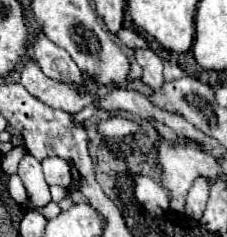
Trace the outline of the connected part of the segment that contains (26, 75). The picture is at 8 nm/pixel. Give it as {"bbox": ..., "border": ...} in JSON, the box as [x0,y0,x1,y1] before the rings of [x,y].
{"bbox":[20,59,96,113],"border":[[[28,59],[20,73],[20,85],[28,89],[30,95],[40,99],[52,109],[62,109],[66,113],[78,113],[82,107],[86,107],[90,101],[96,99],[94,93],[74,93],[70,85],[64,85],[60,81],[54,81],[42,73],[38,63],[34,59]]]}

